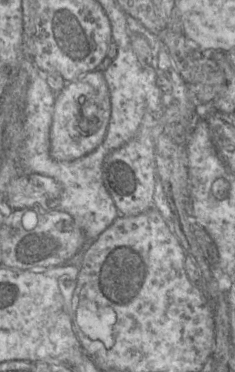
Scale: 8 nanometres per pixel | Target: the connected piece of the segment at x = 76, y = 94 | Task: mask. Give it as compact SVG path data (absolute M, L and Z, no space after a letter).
M105 71L89 72L57 93L56 115L51 133L51 156L58 161L72 161L98 148L109 136L115 106Z

